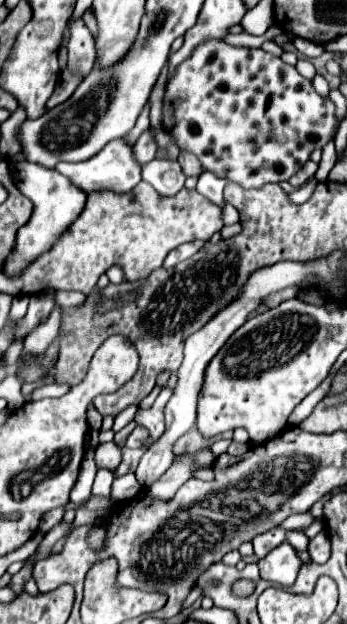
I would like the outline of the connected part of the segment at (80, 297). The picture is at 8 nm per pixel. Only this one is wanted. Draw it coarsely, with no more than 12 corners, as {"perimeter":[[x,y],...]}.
{"perimeter":[[55,292],[55,304],[63,310],[85,302],[79,292]]}

